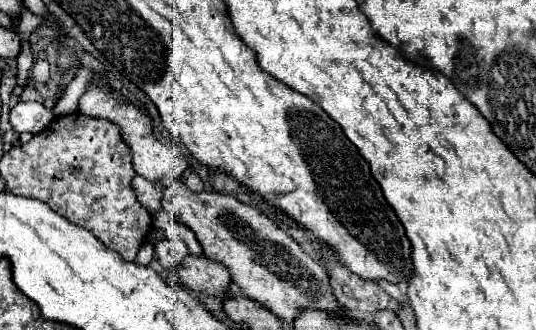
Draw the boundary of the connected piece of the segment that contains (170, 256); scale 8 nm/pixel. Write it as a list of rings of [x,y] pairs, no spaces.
[[[174,236],[174,238],[166,238],[162,242],[158,242],[154,246],[156,256],[160,260],[160,264],[168,270],[168,272],[176,272],[178,264],[190,254],[190,250],[186,248],[186,244],[182,242],[182,238]]]

